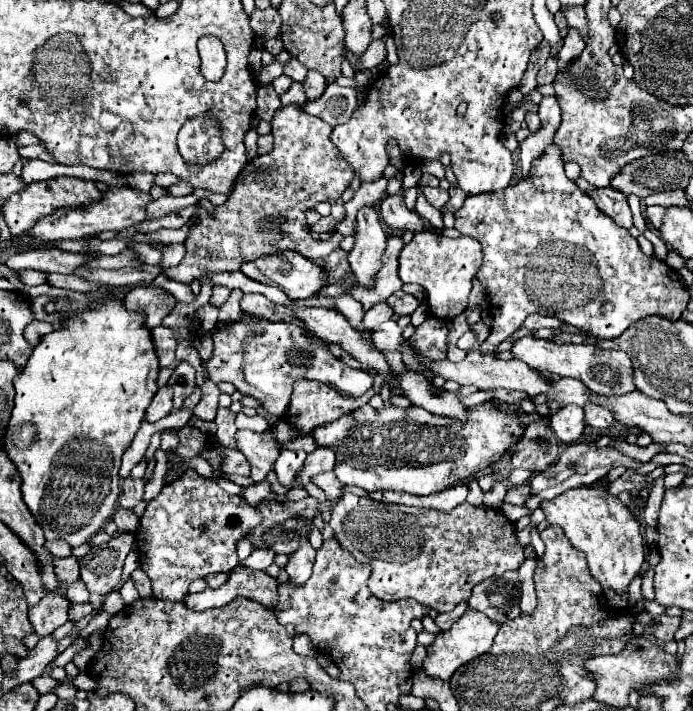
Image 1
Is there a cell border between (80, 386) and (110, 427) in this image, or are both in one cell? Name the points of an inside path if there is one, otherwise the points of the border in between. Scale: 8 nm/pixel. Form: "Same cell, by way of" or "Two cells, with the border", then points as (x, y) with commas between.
Same cell, by way of (100, 404)

